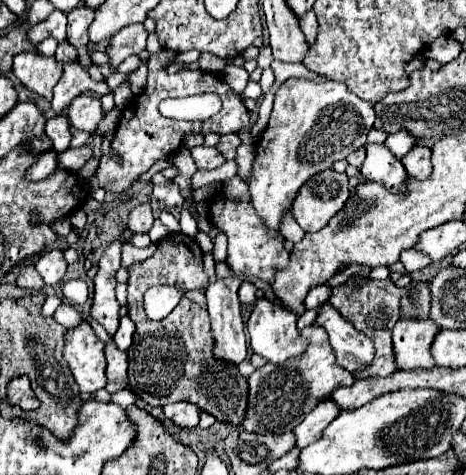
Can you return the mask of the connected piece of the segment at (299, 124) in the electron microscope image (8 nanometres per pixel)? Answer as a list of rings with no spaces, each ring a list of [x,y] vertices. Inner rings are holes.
[[[298,77],[286,79],[274,97],[274,109],[270,113],[268,127],[256,141],[256,157],[250,169],[248,177],[242,177],[242,181],[248,185],[250,191],[250,203],[256,211],[256,215],[262,219],[268,235],[280,237],[280,223],[286,213],[292,211],[292,203],[300,191],[300,187],[314,177],[316,173],[330,169],[336,161],[346,159],[350,151],[356,151],[364,147],[368,131],[374,125],[374,109],[370,103],[362,101],[360,97],[354,97],[344,83],[338,81],[328,81],[328,83],[314,83]]]

